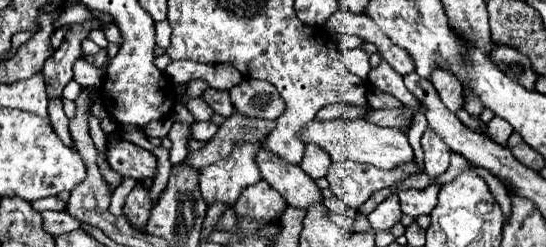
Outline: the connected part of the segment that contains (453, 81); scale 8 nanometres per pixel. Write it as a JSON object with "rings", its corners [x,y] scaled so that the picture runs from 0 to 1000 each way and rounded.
{"rings":[[[800,267],[789,300],[789,332],[804,381],[804,397],[811,405],[811,421],[826,445],[837,453],[848,437],[848,397],[844,397],[844,340],[841,316],[833,316],[833,300],[826,300],[822,283],[811,283],[808,267]]]}

